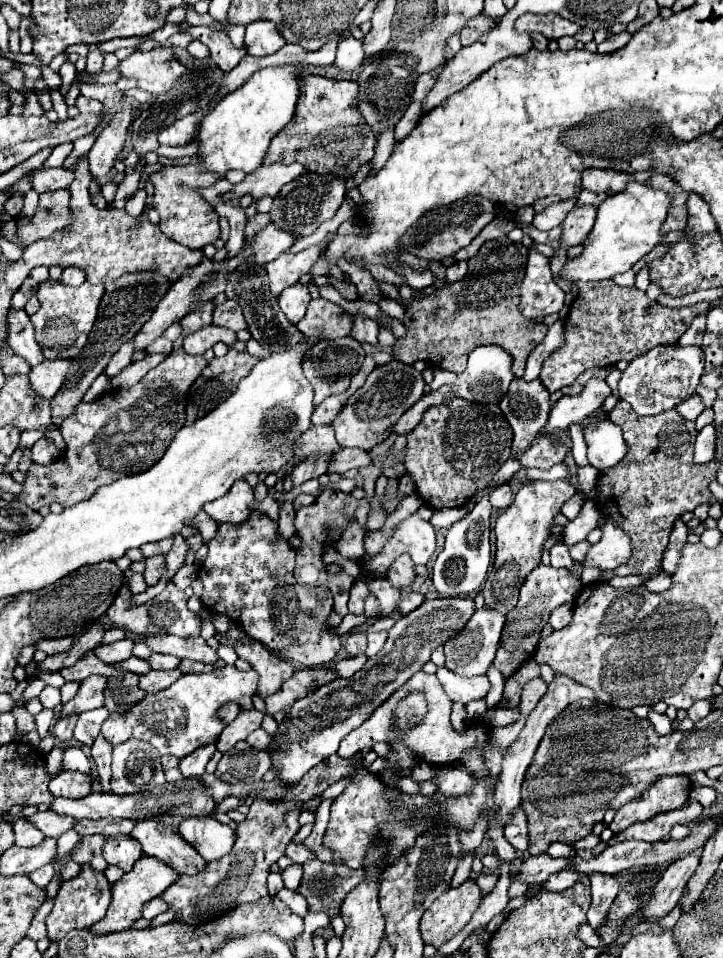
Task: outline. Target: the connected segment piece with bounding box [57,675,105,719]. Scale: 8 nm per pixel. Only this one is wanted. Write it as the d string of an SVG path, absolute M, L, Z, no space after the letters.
M99 675L87 677L81 683L77 695L69 703L63 705L63 709L57 715L57 719L71 717L71 715L81 715L85 711L103 707L103 689L105 689L105 677L99 677Z

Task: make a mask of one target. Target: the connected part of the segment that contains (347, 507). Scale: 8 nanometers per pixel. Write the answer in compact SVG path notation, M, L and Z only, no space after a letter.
M325 489L321 491L321 495L315 499L315 503L297 509L293 525L295 525L295 535L301 539L301 547L297 547L297 563L295 563L295 579L299 585L303 587L311 587L311 585L319 585L319 587L327 587L333 593L333 611L339 613L341 617L347 615L347 599L349 599L349 589L355 583L355 579L345 573L345 569L339 569L339 573L329 573L327 571L327 563L323 561L323 553L327 547L335 549L335 541L331 539L333 531L345 533L345 529L349 525L355 523L355 511L359 507L359 499L355 499L351 493L343 493L337 489Z

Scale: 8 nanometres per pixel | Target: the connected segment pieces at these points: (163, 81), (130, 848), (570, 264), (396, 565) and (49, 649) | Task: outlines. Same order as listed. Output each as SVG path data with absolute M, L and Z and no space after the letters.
M157 45L149 53L135 53L125 57L119 61L117 71L121 79L135 79L143 91L159 95L169 91L175 81L187 73L187 65L175 57L173 47Z
M115 835L111 837L111 841L107 841L107 845L103 847L103 853L105 853L107 863L117 865L123 871L129 871L135 865L135 861L143 855L143 849L139 841L135 841L133 837Z
M631 179L625 191L607 197L597 207L597 219L591 237L587 237L587 241L583 243L585 249L579 257L567 259L561 271L563 279L567 279L569 283L599 281L629 271L645 253L649 253L659 243L661 225L665 223L669 207L671 207L671 195L667 191Z
M403 553L403 555L399 555L399 557L391 563L391 567L389 567L389 571L387 571L387 579L391 581L393 587L407 589L407 587L411 587L411 583L415 581L413 567L415 567L415 565L413 565L411 557L409 557L407 553Z
M61 637L61 639L51 639L51 641L39 641L39 645L35 645L37 649L45 651L47 655L55 655L55 653L63 653L73 645L73 637Z

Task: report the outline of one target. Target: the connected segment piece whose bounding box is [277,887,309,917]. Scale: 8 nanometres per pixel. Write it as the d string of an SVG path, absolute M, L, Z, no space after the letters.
M283 887L283 889L277 893L277 897L279 897L283 903L287 903L287 907L289 907L293 913L297 913L299 917L305 917L305 915L309 913L307 901L305 901L297 891L291 891L291 889Z

